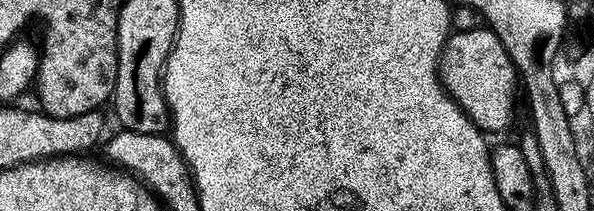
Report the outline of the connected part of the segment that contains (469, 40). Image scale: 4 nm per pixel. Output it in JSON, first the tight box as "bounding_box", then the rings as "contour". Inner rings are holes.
{"bounding_box":[439,29,518,130],"contour":[[[491,29],[464,30],[461,34],[453,33],[445,42],[440,55],[439,76],[445,90],[452,100],[464,109],[465,116],[481,130],[504,130],[512,122],[516,114],[516,90],[518,94],[518,75],[512,65],[512,58],[504,50],[504,46],[496,41]]]}

